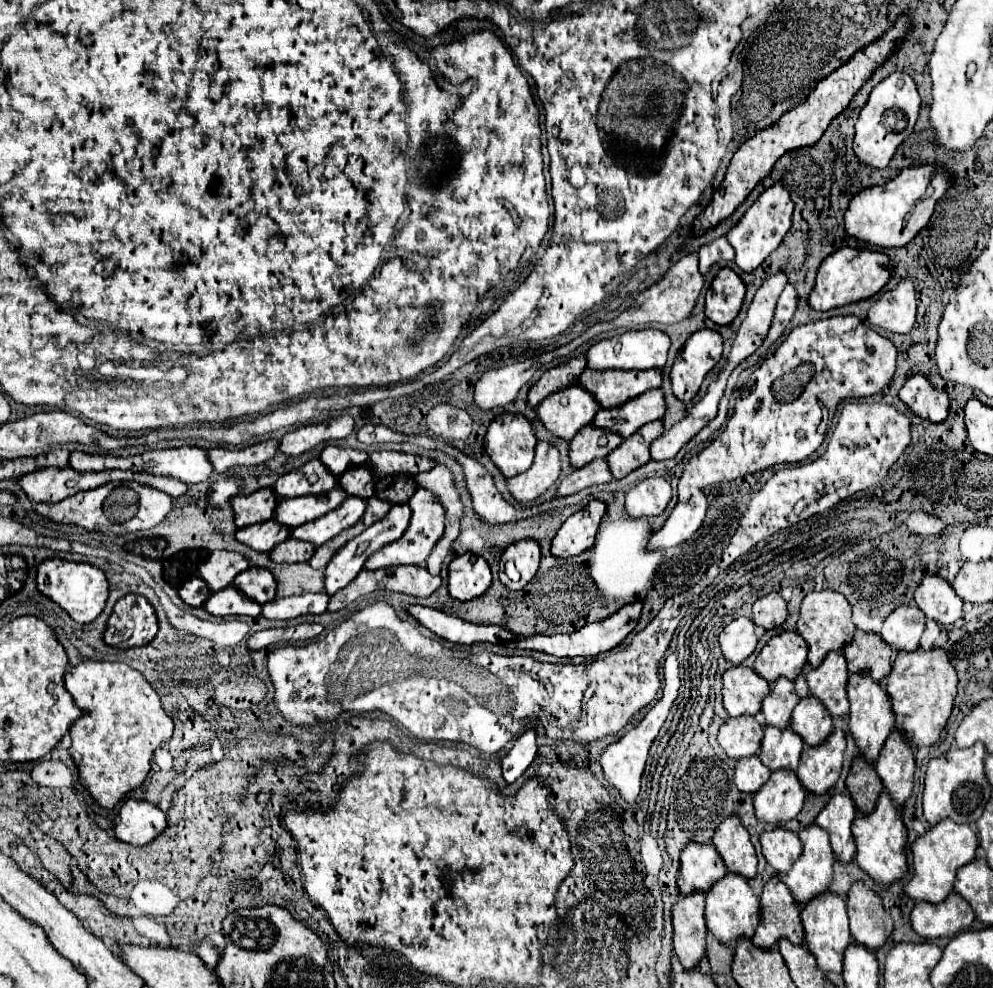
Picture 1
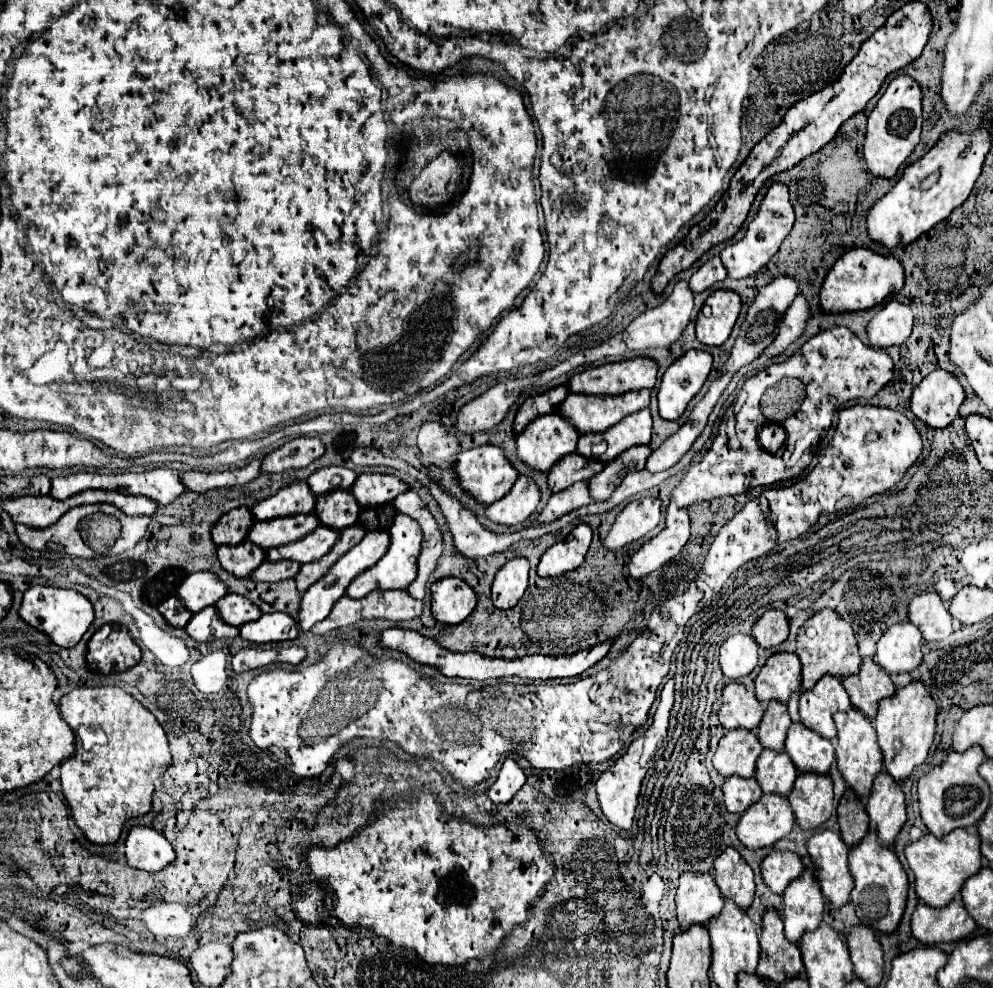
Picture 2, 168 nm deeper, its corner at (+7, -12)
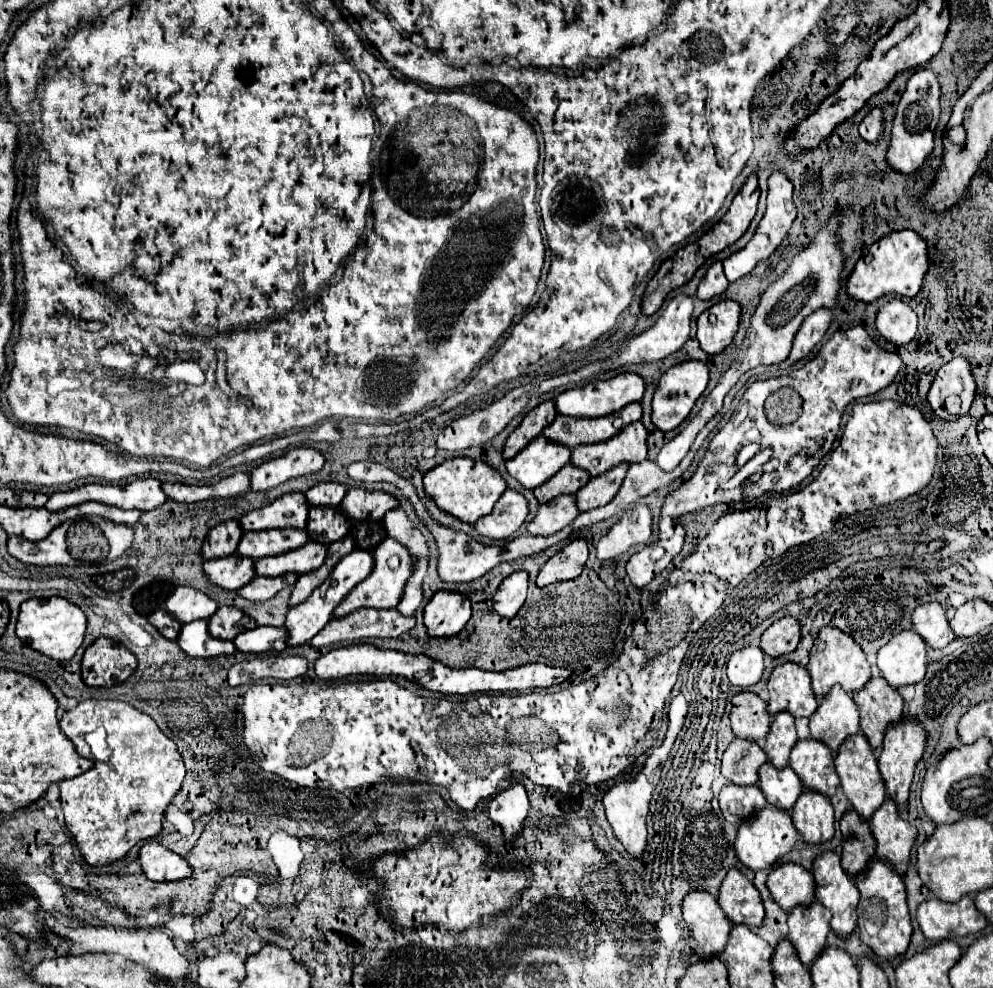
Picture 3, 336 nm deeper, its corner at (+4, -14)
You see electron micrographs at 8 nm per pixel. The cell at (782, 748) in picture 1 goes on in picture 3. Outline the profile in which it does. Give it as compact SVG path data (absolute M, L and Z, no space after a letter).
M765 762L759 770L759 788L763 790L767 802L781 810L791 810L803 792L799 776L789 766L779 770L771 762Z

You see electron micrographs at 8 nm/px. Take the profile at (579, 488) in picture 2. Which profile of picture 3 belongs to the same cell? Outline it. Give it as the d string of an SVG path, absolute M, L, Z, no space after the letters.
M557 496L539 506L537 516L527 524L527 532L531 536L551 536L571 524L577 514L579 510L575 504L575 496Z

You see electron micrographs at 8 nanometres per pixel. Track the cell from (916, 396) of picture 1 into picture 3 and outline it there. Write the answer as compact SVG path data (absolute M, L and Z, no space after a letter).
M955 356L949 364L939 368L927 400L937 416L943 420L955 420L969 412L975 388L971 360Z

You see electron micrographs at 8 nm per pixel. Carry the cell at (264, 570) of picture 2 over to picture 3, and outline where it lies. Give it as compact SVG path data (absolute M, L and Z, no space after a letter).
M287 574L287 576L277 576L277 578L263 578L263 576L255 576L249 584L245 584L241 590L237 590L237 594L245 600L251 602L267 602L271 600L279 590L283 590L285 586L293 586L297 580L295 574Z

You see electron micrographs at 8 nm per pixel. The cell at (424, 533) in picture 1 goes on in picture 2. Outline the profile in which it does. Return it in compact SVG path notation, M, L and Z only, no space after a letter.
M398 514L388 532L390 532L390 550L372 568L364 570L362 574L358 574L352 580L352 584L346 590L346 594L350 598L362 598L364 594L368 594L376 588L378 590L406 590L412 584L412 580L416 578L416 568L418 568L418 558L420 558L420 550L422 550L422 538L424 538L420 524L414 518L410 518L408 514Z

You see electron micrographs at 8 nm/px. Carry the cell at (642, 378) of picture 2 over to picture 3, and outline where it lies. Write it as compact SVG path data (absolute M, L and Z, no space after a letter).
M619 374L609 380L595 380L583 388L567 390L555 398L555 408L557 414L571 416L571 418L601 418L619 412L631 402L639 402L645 390L645 382L639 374Z

